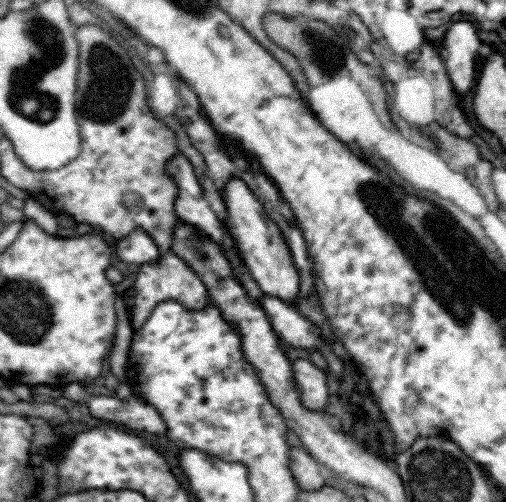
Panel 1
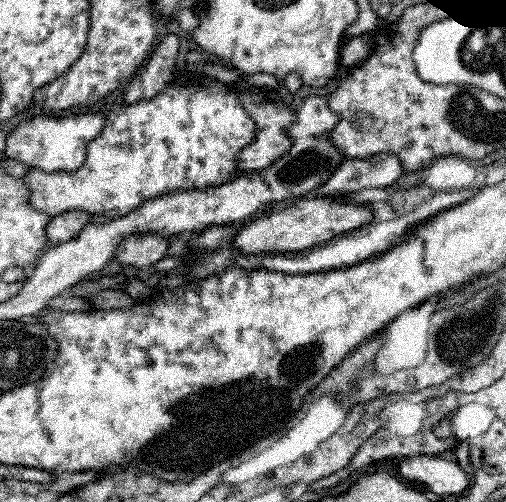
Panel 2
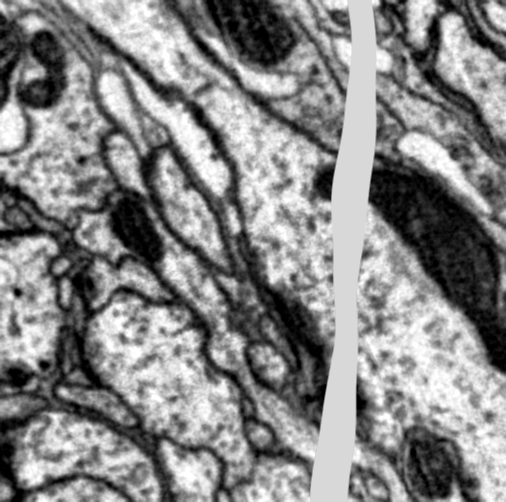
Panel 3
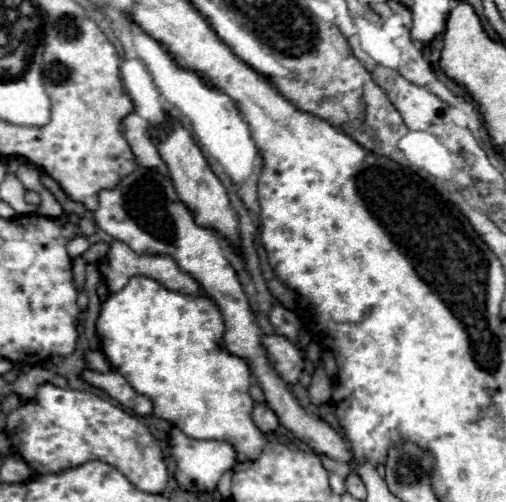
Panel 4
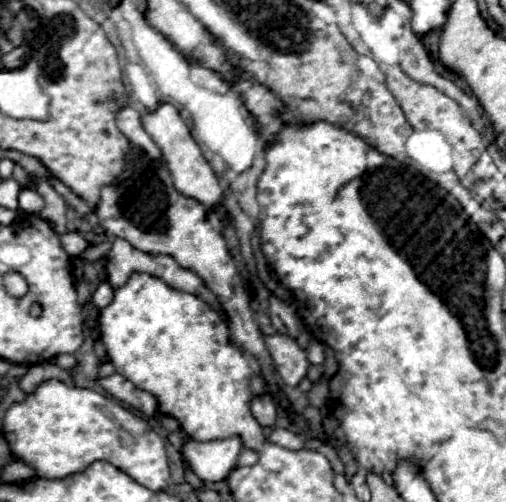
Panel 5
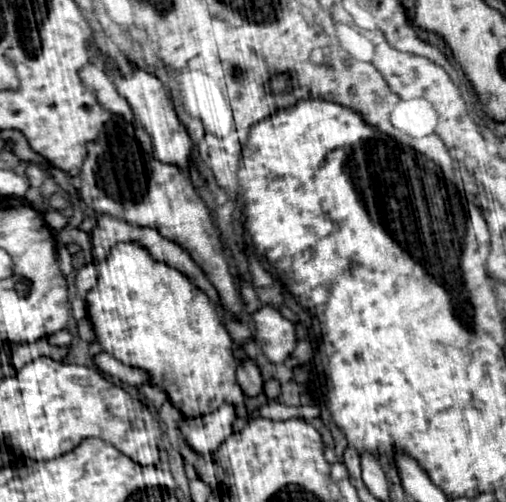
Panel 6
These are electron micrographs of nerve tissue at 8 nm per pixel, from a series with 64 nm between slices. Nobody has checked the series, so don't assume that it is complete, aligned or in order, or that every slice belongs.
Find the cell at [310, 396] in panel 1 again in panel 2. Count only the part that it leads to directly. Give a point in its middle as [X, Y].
[141, 250]

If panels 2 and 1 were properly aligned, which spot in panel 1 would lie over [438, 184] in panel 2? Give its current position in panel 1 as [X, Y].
[178, 110]

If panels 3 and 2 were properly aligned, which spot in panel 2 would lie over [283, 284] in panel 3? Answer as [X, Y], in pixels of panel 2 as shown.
[216, 289]

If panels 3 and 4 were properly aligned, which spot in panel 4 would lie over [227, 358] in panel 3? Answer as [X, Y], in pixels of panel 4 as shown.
[236, 349]

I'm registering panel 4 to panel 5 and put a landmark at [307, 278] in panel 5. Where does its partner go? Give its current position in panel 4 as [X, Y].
[307, 278]

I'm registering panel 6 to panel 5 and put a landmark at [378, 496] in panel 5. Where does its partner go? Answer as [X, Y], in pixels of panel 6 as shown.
[365, 468]

